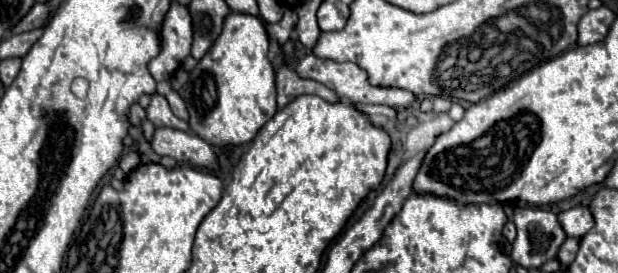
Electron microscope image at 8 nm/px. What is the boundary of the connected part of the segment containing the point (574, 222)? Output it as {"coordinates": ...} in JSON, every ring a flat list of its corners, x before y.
{"coordinates":[[577,206,577,208,565,210,557,218,559,218,559,224,565,230,565,234,575,236,575,238,581,238,593,226,593,216,587,206]]}

